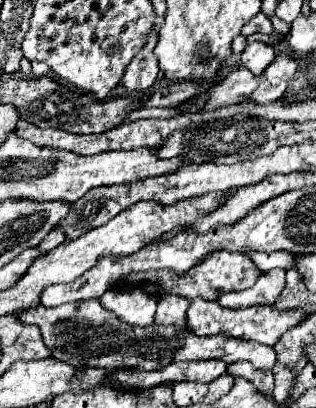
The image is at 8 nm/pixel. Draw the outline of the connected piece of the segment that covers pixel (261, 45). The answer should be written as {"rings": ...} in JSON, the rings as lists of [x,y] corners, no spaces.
{"rings":[[[252,42],[242,52],[242,66],[246,66],[254,76],[260,76],[276,58],[274,46],[266,42]]]}

